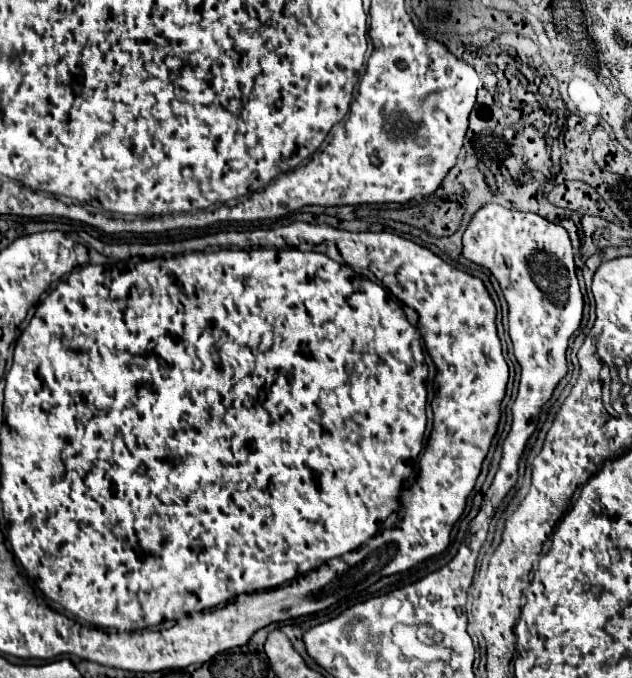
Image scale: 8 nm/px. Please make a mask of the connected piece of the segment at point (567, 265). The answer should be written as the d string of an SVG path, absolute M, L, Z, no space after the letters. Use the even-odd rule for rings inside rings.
M500 204L482 206L470 220L464 232L462 254L480 266L486 266L500 282L506 302L508 302L508 326L514 346L514 356L522 368L520 388L516 402L512 406L512 428L502 446L502 460L496 478L490 486L490 502L494 506L510 492L518 478L518 462L526 448L528 438L536 430L542 406L550 400L554 388L564 378L566 348L570 336L582 324L584 296L578 286L572 244L568 232L548 222L538 214L526 214L520 210L508 210ZM534 254L538 260L534 262ZM534 264L538 264L538 274L534 274Z

